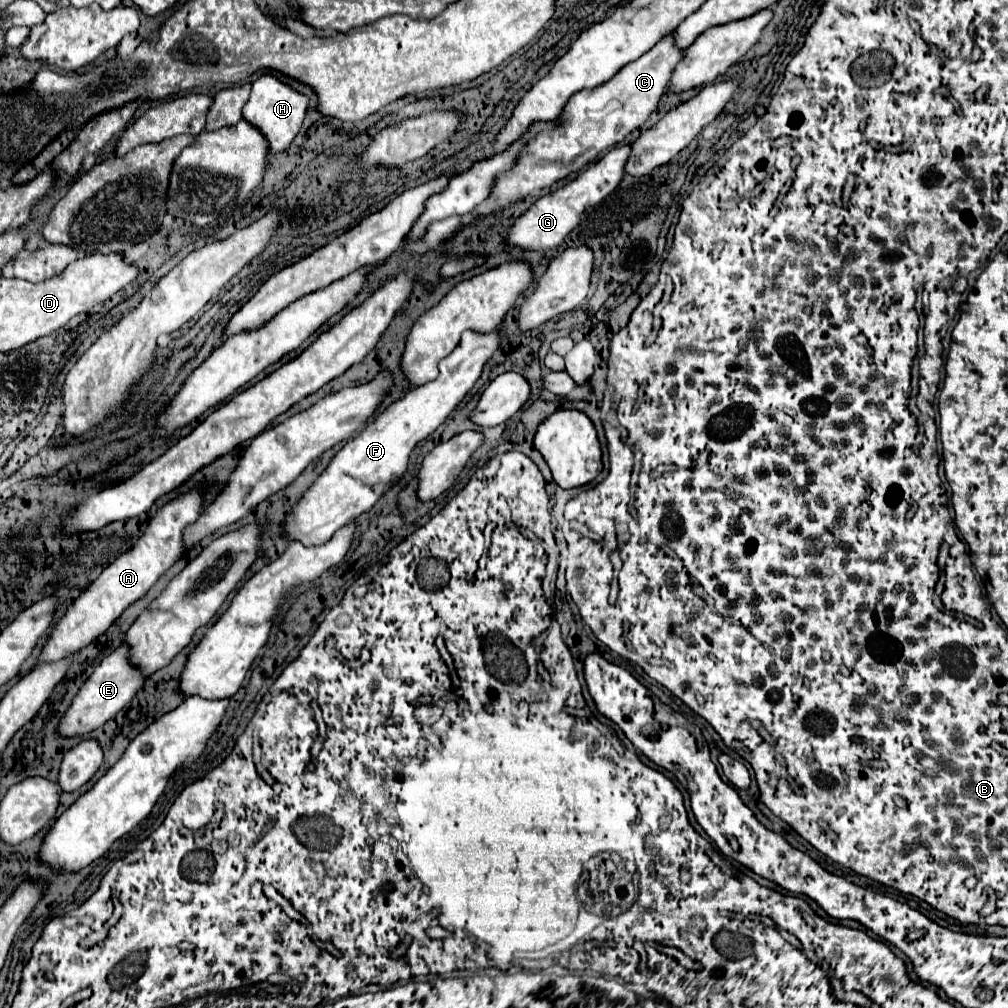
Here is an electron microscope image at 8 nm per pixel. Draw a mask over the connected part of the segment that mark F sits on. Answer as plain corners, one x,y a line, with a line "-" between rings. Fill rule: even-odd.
498,325
496,329
492,329
488,333
464,331
462,339
460,339
460,345
446,359
440,361
440,373
438,373
436,379
408,391
404,399
388,405
386,411
380,413
374,423
370,423
366,429
362,429
360,435
356,435
352,441
348,441
334,455
328,469
310,485
310,489
304,493
302,501
294,505
292,515
286,519
286,525
284,525
286,537
288,539
298,539
304,545
320,545
320,543
328,541
334,535
334,531
338,531
342,527
342,523
348,523
350,519
358,517
360,513
370,511
374,507
374,503
404,477
404,473
408,469
408,463
410,463
412,449
420,441
424,441
428,435
432,435
450,417
450,413
464,401
468,391
480,379
484,365
500,349
500,343
502,343
502,325

